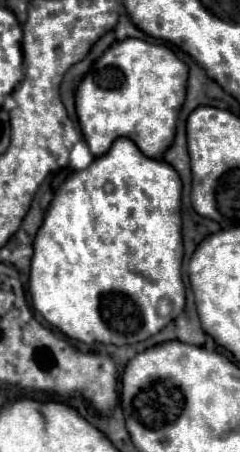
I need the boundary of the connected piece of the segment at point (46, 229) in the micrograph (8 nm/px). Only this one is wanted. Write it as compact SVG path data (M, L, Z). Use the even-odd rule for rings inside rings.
M118 138L112 148L104 154L98 156L86 170L71 173L54 193L54 200L50 202L50 208L46 212L44 224L40 226L36 240L34 240L34 256L32 256L32 268L30 268L30 294L32 294L32 304L34 308L44 316L46 322L62 330L68 338L92 344L92 342L102 342L102 344L136 344L142 342L156 332L160 332L170 320L174 320L182 308L184 308L184 284L182 284L182 218L180 218L180 196L182 196L182 184L178 172L166 164L152 160L144 156L136 144L128 138Z

